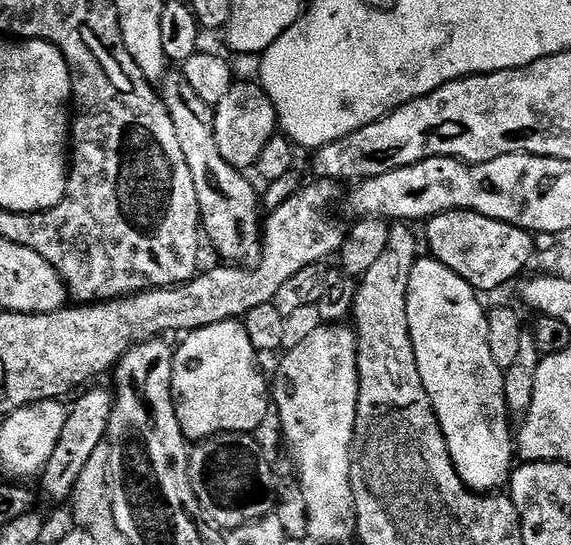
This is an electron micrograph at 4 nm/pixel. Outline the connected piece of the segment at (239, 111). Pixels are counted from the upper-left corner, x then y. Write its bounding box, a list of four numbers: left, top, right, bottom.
[213,83,278,170]

